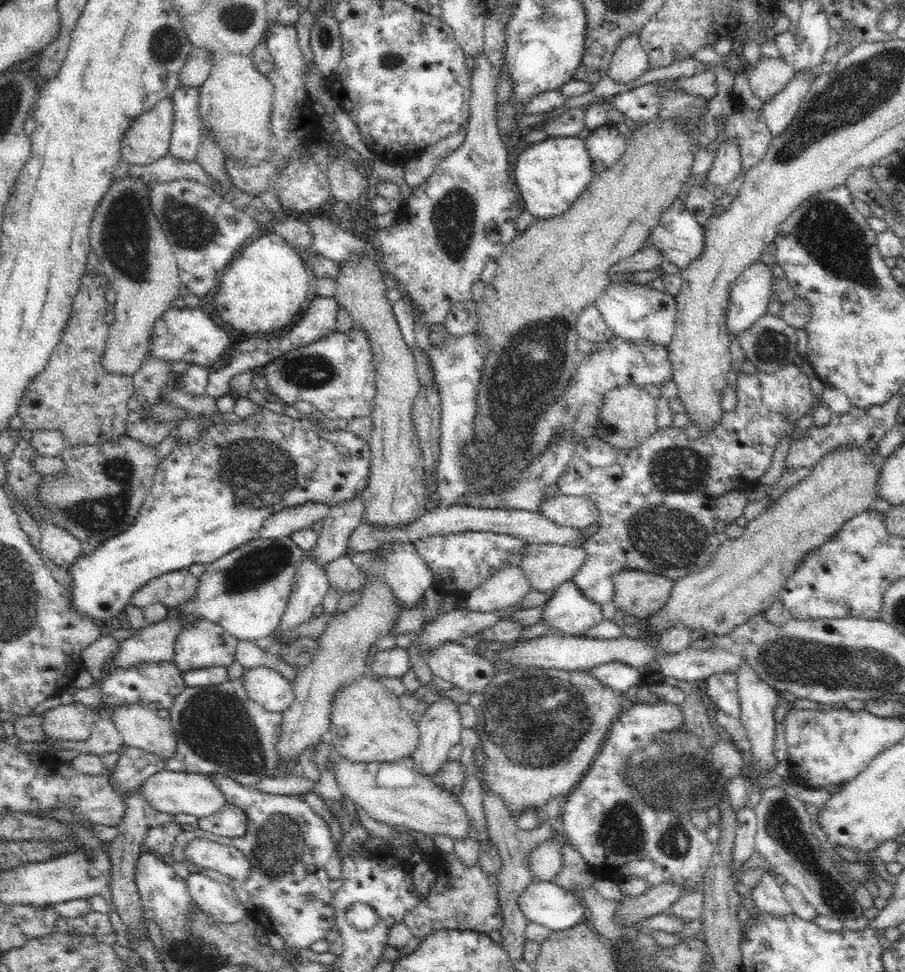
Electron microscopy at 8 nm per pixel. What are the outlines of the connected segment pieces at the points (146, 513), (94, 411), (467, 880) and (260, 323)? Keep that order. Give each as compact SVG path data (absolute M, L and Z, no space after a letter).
M260 406L254 414L240 419L235 424L228 421L210 424L200 438L196 438L192 442L177 444L168 455L161 459L152 488L147 494L144 504L141 506L140 514L134 520L134 523L130 524L120 534L98 543L92 552L81 553L70 566L66 566L66 572L70 577L70 583L66 588L70 591L72 609L80 617L86 616L100 625L109 624L114 618L123 614L123 608L130 602L132 594L141 586L144 586L151 578L160 576L166 572L172 572L173 570L187 568L194 563L206 565L213 560L218 560L218 558L224 556L224 554L228 554L232 549L238 548L238 546L248 542L248 540L256 538L262 523L268 520L270 516L281 512L284 508L300 506L305 502L310 502L310 500L325 502L331 507L339 502L344 502L344 500L350 500L352 496L360 493L367 484L370 456L368 442L356 437L356 435L347 429L330 432L330 430L327 430L326 427L319 423L303 418L293 419L280 413L274 413L263 406Z
M102 270L94 275L85 271L81 279L81 286L73 303L72 314L61 332L60 340L46 362L43 372L29 381L24 394L20 396L16 416L20 416L23 426L30 431L44 428L44 430L60 430L66 436L70 446L97 445L126 434L131 422L128 420L130 409L128 400L135 396L132 375L116 375L108 373L103 366L103 352L108 338L108 323L105 316L108 312L108 302L105 298L110 280Z
M439 852L429 861L436 882L428 897L420 898L419 903L406 916L404 924L412 936L425 937L436 930L466 929L481 933L500 932L503 914L498 900L497 876L488 875L477 865L467 868L458 859L455 852L443 856Z
M275 231L251 238L223 270L214 296L216 310L234 330L260 334L288 326L293 316L308 303L313 293L313 275L303 255Z

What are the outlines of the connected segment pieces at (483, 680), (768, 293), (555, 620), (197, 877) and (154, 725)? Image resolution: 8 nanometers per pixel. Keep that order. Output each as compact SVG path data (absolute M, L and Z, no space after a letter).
M460 642L446 643L433 650L427 658L432 674L455 686L455 693L465 690L481 695L496 676L492 662Z
M762 261L748 265L730 291L730 306L726 312L727 329L731 336L750 328L767 315L772 301L774 274L770 265Z
M570 579L550 592L540 623L550 634L580 637L603 620L602 607L590 603Z
M190 873L185 878L187 891L198 908L218 922L235 923L247 916L247 908L227 884L201 873Z
M124 704L107 713L107 717L128 747L148 750L166 761L176 753L171 724L158 717L156 711L137 704Z

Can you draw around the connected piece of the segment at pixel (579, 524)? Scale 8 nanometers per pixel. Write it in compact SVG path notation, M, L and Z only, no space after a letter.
M564 496L543 498L539 512L560 526L585 529L598 522L600 510L586 497Z

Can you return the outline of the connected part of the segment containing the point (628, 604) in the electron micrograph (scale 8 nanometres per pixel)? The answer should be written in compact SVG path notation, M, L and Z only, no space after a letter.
M620 571L613 576L613 605L639 619L658 612L671 595L675 580L644 571Z

